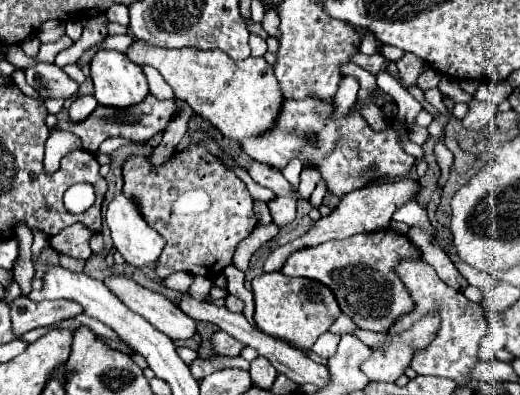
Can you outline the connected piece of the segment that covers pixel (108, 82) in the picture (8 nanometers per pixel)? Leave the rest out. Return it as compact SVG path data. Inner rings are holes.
M97 51L91 61L95 99L105 107L131 107L149 95L147 77L125 53Z

